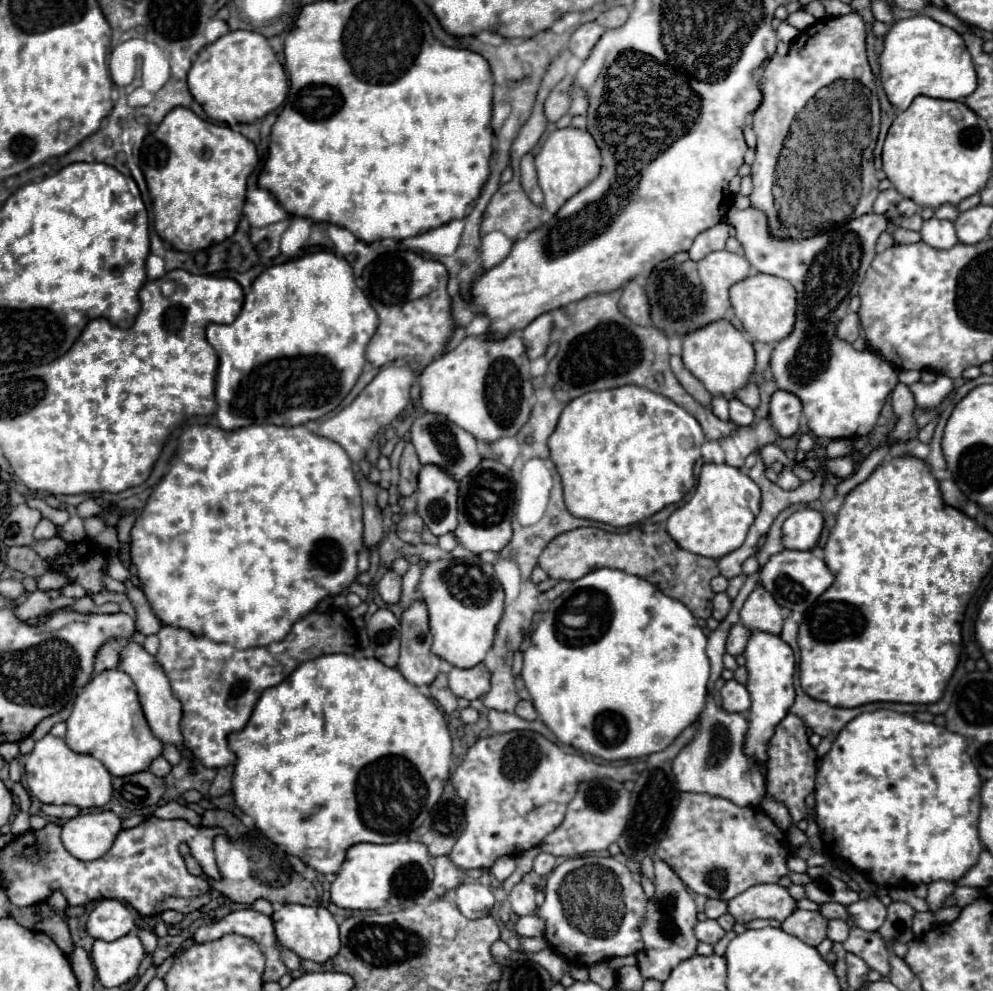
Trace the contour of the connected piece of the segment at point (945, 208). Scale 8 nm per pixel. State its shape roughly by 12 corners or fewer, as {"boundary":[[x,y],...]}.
{"boundary":[[941,205],[937,219],[955,221],[959,211],[955,205]]}

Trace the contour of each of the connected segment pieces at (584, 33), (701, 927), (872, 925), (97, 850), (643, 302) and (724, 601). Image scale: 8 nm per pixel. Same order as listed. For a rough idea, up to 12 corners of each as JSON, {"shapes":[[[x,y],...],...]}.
{"shapes":[[[597,21],[577,27],[569,51],[587,59],[605,29]],[[705,919],[695,925],[699,941],[715,945],[725,935],[717,921]],[[877,895],[849,905],[851,925],[877,931],[887,907]],[[113,811],[85,813],[63,825],[73,857],[93,861],[121,829]],[[641,285],[623,287],[619,309],[637,325],[651,325],[649,297]],[[727,593],[713,599],[713,617],[721,621],[731,609]]]}

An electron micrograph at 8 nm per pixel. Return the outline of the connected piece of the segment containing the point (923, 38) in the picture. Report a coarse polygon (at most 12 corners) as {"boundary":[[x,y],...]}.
{"boundary":[[927,15],[891,25],[879,65],[899,111],[977,89],[961,35]]}

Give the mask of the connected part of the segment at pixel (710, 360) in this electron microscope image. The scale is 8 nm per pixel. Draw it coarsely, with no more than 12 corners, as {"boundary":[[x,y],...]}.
{"boundary":[[719,319],[683,335],[683,365],[711,395],[735,397],[753,345]]}

